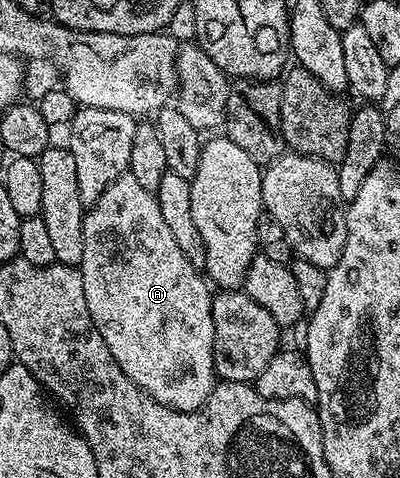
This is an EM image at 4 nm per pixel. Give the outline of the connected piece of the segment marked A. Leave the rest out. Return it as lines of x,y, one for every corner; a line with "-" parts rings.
130,173
117,177
101,193
100,199
92,204
84,214
83,232
85,233
85,257
81,257
78,269
83,275
85,305
89,305
89,317
93,317
93,325
97,325
97,333
101,333
105,345
109,345
109,353
113,353
113,361
121,365
121,373
125,373
129,381
133,381
161,405
171,407
175,411
195,411
207,400
212,387
217,382
213,365
213,309
211,308
213,291
208,280
201,274
200,268
194,267
189,257
181,253
176,239
173,238
170,229
165,226
165,220
161,218
159,202
155,200
155,192
145,189
145,185
138,183
137,177
133,177

